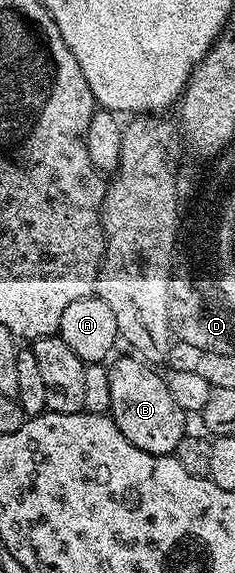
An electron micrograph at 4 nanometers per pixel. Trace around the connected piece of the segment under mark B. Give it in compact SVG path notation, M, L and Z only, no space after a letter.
M137 356L121 358L109 366L111 376L111 408L109 414L113 423L143 452L172 455L176 451L181 437L187 433L185 411L175 404L171 397L168 381L156 374L150 363Z

